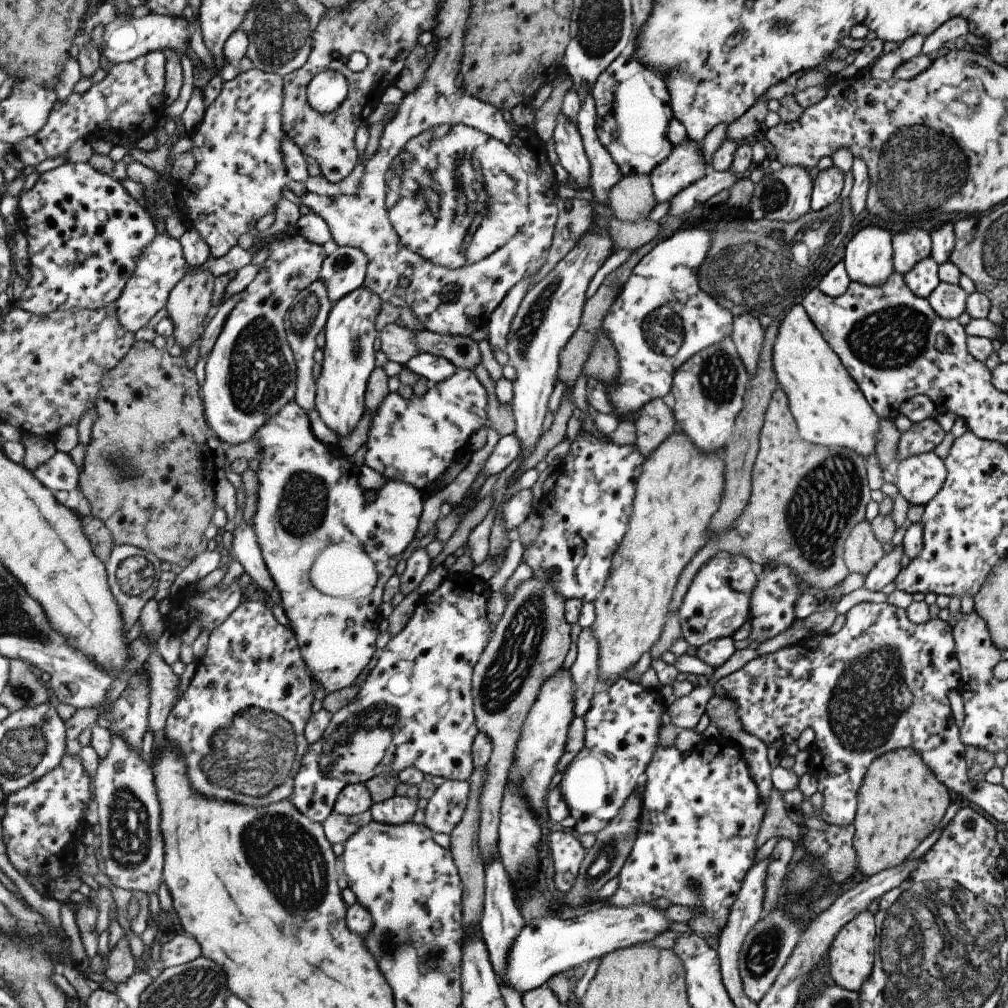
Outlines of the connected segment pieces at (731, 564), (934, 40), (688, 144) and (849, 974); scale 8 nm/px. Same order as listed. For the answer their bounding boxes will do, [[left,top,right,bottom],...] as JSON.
[[676,551,756,648],[920,18,968,56],[648,141,705,202],[826,909,876,992]]

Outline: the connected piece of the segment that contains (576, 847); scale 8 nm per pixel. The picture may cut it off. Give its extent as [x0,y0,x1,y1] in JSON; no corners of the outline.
[549,830,585,893]

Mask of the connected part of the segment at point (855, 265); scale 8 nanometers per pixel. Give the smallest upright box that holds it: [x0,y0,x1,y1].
[843,225,894,286]

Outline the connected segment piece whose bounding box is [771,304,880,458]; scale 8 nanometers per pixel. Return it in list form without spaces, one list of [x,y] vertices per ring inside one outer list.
[[[800,304],[793,305],[782,316],[771,356],[776,381],[785,393],[798,435],[804,441],[847,447],[863,458],[874,453],[880,419]]]

